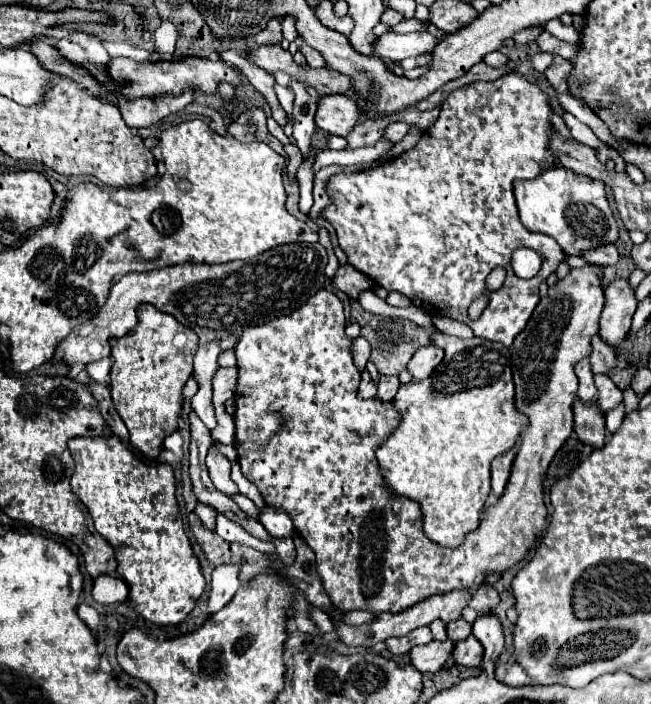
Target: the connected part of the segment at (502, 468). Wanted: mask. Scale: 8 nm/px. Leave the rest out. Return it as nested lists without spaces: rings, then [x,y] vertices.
[[[513,447],[511,451],[495,457],[493,463],[491,463],[491,491],[493,491],[495,497],[501,497],[503,491],[505,491],[515,455],[517,455],[517,447]]]

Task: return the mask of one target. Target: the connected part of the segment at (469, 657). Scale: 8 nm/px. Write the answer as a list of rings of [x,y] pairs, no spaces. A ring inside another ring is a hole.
[[[469,635],[465,641],[457,641],[455,649],[453,649],[453,659],[459,665],[467,665],[467,667],[477,667],[483,661],[483,647],[481,643]]]

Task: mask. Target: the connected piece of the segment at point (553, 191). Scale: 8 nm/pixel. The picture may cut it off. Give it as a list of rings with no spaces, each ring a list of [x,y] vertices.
[[[549,167],[529,181],[513,181],[521,223],[529,231],[553,237],[567,255],[581,255],[581,251],[615,243],[617,223],[605,199],[605,185],[565,167]]]

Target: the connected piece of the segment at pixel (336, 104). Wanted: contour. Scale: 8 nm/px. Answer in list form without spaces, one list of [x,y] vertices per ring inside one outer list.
[[[325,95],[319,101],[315,123],[319,129],[347,137],[361,117],[361,109],[349,95]]]

